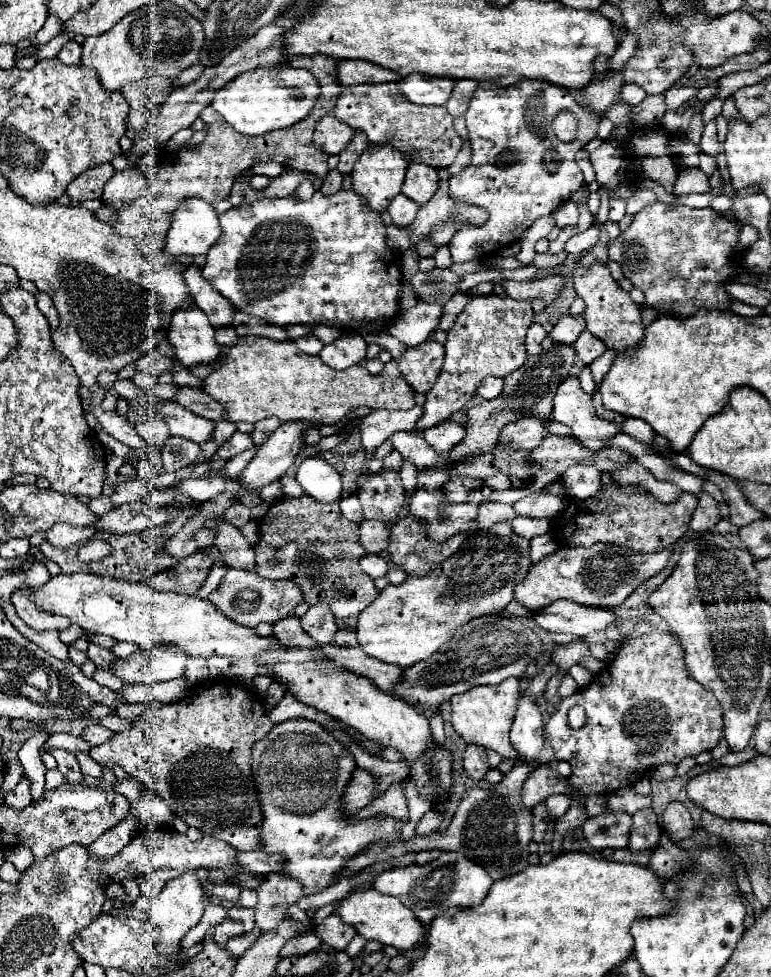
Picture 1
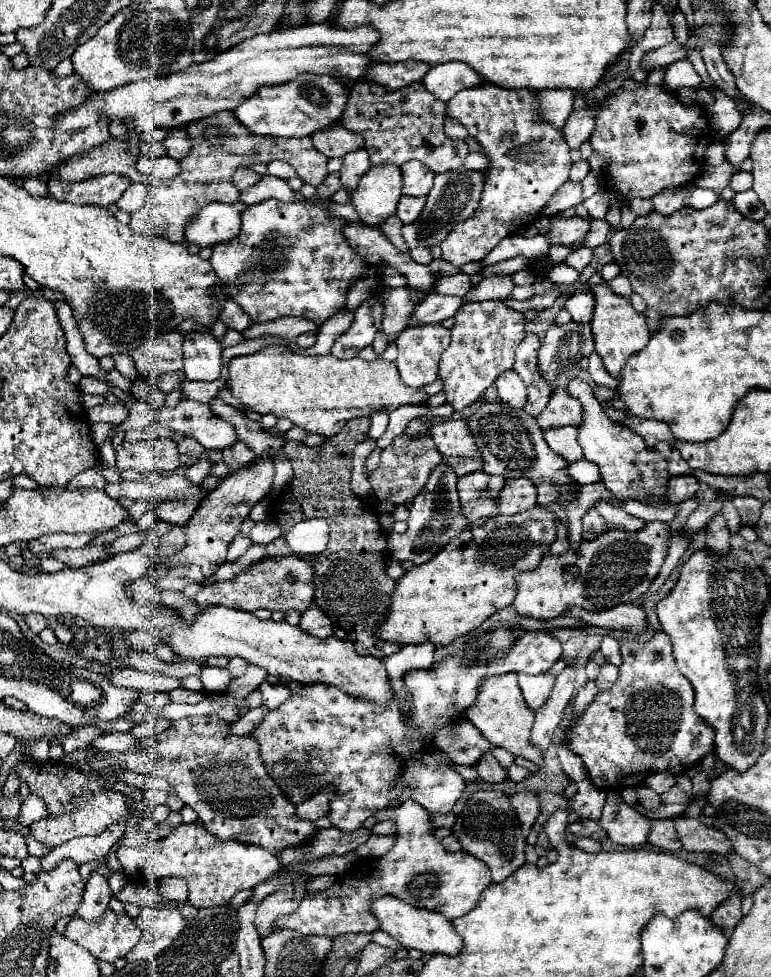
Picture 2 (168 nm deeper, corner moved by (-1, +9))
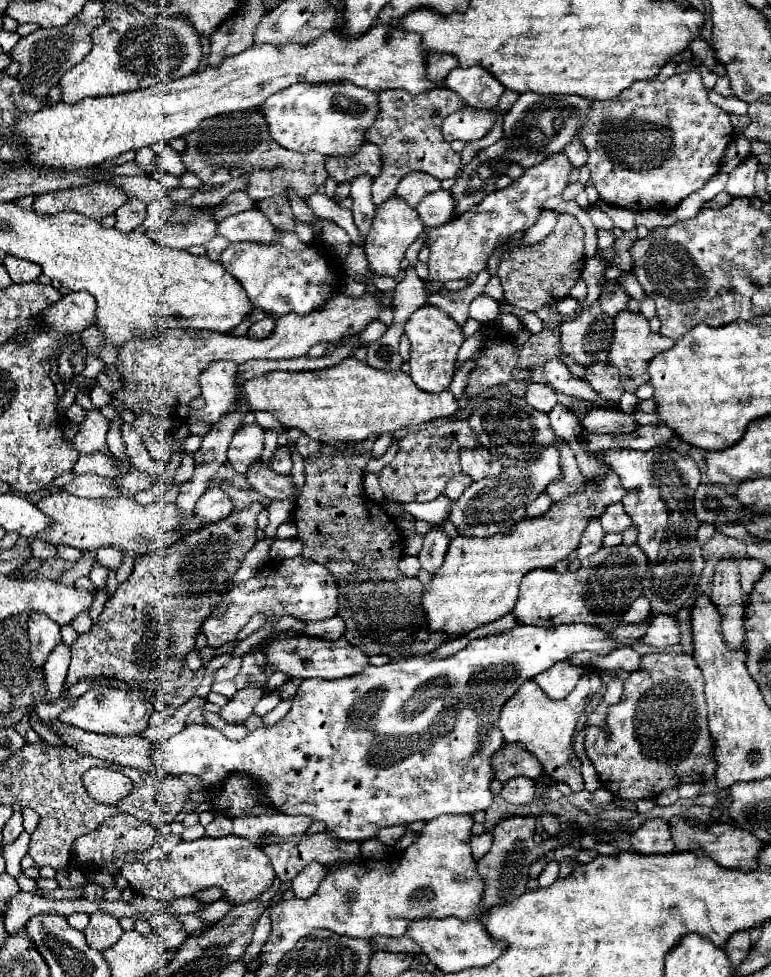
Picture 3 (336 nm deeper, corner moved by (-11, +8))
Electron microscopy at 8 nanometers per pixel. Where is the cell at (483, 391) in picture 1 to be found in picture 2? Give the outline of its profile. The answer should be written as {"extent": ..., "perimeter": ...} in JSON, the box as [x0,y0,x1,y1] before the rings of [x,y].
{"extent":[496,371,528,407],"perimeter":[[[506,371],[496,379],[498,395],[504,403],[510,403],[510,407],[524,407],[528,401],[528,389],[524,387],[524,381],[516,375],[516,371]]]}

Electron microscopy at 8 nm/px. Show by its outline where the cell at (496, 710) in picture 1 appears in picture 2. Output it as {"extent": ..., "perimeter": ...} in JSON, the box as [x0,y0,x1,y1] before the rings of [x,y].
{"extent":[466,673,542,763],"perimeter":[[[516,673],[488,677],[480,687],[476,705],[472,709],[468,709],[466,717],[496,747],[502,747],[502,749],[506,749],[518,757],[530,759],[534,763],[538,763],[542,759],[542,751],[538,747],[534,747],[530,741],[530,731],[534,725],[534,711],[524,703],[524,695],[518,687]]]}

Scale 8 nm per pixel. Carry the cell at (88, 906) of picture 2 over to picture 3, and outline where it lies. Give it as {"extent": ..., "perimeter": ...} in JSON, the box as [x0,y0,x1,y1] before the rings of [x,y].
{"extent":[86,912,122,950],"perimeter":[[[94,912],[90,914],[90,924],[86,928],[86,940],[94,950],[106,950],[118,942],[122,936],[122,928],[118,918],[108,912]]]}

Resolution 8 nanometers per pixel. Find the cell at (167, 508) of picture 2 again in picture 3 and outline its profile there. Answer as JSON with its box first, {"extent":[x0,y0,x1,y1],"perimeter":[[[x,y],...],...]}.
{"extent":[194,488,234,524],"perimeter":[[[210,488],[206,494],[196,502],[194,516],[198,516],[204,524],[216,522],[226,518],[234,510],[230,498],[220,490],[220,488]]]}

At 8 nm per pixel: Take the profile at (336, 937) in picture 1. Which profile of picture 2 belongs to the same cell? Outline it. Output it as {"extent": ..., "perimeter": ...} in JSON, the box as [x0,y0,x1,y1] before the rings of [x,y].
{"extent":[276,801,492,939],"perimeter":[[[408,801],[396,809],[380,811],[374,819],[396,821],[394,847],[386,855],[362,861],[358,867],[346,871],[332,887],[318,893],[308,893],[296,913],[276,919],[276,931],[294,929],[304,935],[326,935],[330,939],[344,933],[374,933],[380,929],[380,925],[372,915],[372,901],[384,895],[394,895],[404,903],[438,911],[450,921],[470,913],[476,907],[480,893],[492,883],[488,865],[464,851],[448,853],[440,839],[436,839],[432,833],[435,828],[428,811]]]}

